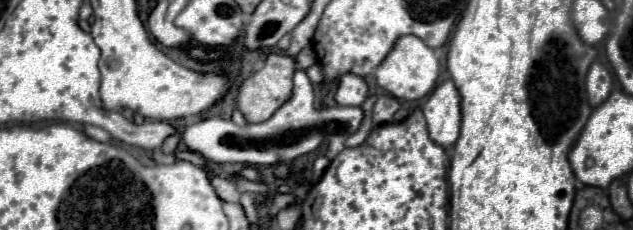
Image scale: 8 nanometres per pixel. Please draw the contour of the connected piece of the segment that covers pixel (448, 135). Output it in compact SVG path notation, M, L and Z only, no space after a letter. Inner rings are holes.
M451 80L433 90L433 94L423 106L423 116L427 120L429 138L445 150L453 148L459 138L461 110L459 92Z

